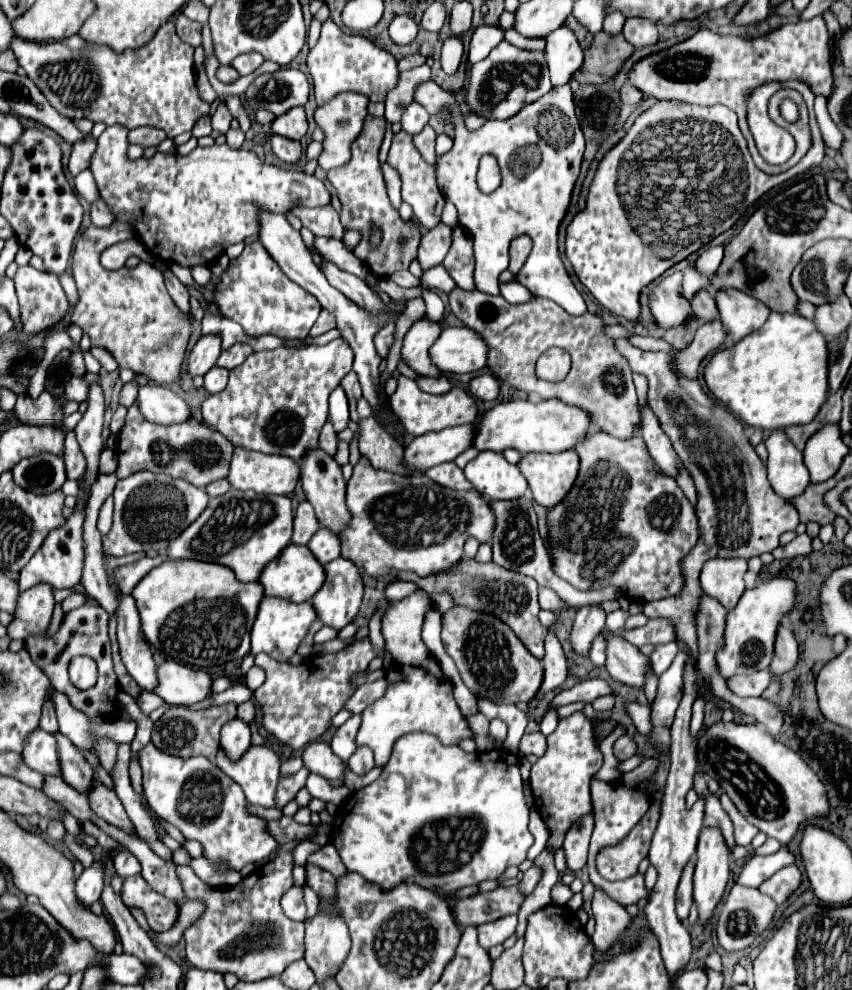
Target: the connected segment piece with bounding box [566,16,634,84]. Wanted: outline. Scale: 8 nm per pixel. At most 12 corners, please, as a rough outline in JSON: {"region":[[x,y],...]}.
{"region":[[574,16],[584,50],[580,84],[612,80],[634,52],[622,34],[590,34]]}

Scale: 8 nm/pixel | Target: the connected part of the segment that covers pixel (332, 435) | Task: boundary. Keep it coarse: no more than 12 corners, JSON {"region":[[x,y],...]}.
{"region":[[330,420],[320,432],[320,448],[336,454],[338,438]]}

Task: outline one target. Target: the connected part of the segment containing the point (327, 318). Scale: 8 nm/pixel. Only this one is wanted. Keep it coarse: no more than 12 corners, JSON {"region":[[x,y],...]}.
{"region":[[322,310],[314,322],[310,336],[336,328],[336,318]]}

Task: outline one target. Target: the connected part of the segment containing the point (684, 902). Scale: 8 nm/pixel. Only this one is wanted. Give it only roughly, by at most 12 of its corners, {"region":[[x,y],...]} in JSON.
{"region":[[692,858],[680,878],[676,892],[676,912],[684,922],[693,902]]}

